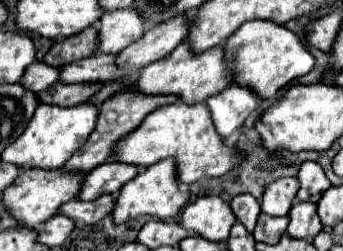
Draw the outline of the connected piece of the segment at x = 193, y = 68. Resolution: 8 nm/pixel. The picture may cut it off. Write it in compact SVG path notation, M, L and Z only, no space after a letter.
M183 41L179 43L165 59L159 59L157 63L151 63L145 67L139 77L135 79L137 91L143 95L175 95L179 101L187 105L205 103L211 95L217 95L223 91L231 81L231 73L227 71L227 63L223 59L223 47L213 47L201 55L193 55L189 51L189 45Z

